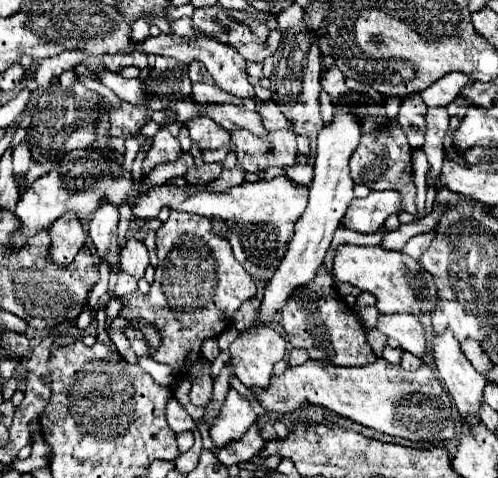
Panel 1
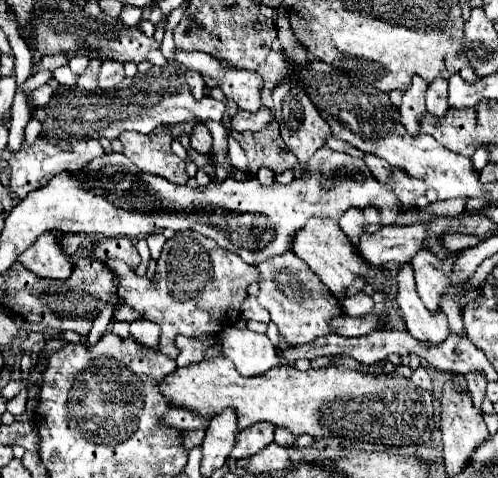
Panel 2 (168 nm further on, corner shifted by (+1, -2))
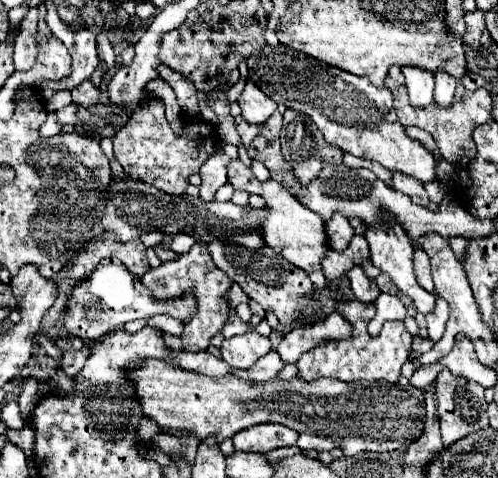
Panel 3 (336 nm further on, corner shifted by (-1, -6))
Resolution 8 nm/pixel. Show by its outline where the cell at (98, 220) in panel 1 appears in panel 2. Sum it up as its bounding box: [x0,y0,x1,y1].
[106,231,258,359]

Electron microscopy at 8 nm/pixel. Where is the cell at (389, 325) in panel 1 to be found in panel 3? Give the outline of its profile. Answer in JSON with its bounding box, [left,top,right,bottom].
[276,311,354,363]

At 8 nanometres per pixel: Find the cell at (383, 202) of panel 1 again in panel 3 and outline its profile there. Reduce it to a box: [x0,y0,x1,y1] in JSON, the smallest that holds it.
[326,215,354,251]

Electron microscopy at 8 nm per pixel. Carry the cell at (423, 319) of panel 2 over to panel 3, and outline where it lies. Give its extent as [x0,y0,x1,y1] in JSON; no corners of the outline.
[364,227,436,315]

